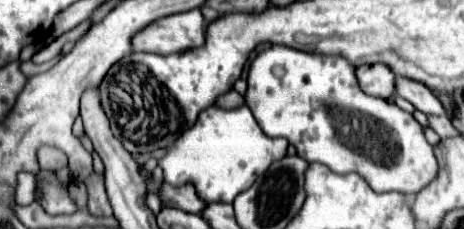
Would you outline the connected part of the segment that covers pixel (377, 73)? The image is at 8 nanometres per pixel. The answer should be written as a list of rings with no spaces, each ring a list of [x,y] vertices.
[[[362,65],[356,69],[358,85],[364,93],[390,99],[394,93],[396,75],[386,65]]]

